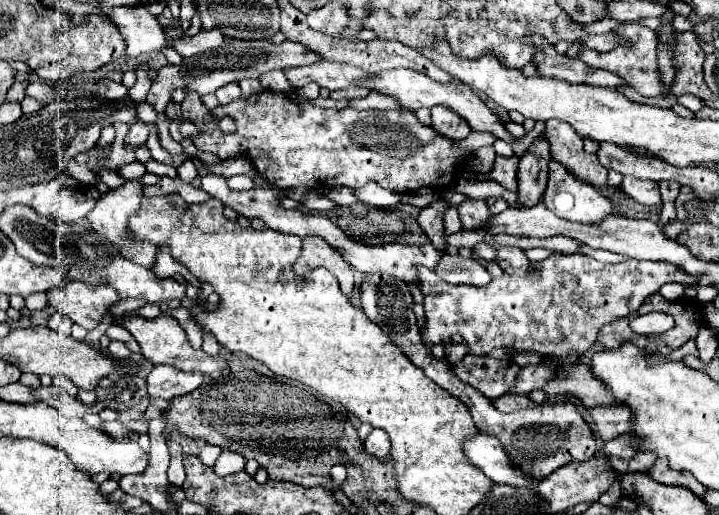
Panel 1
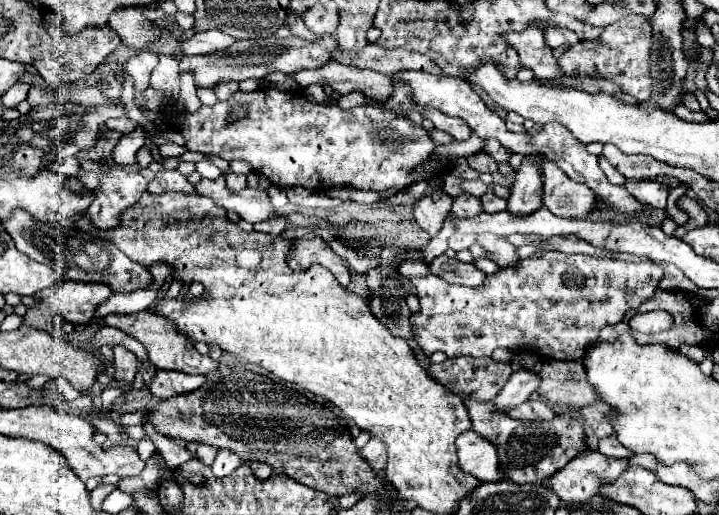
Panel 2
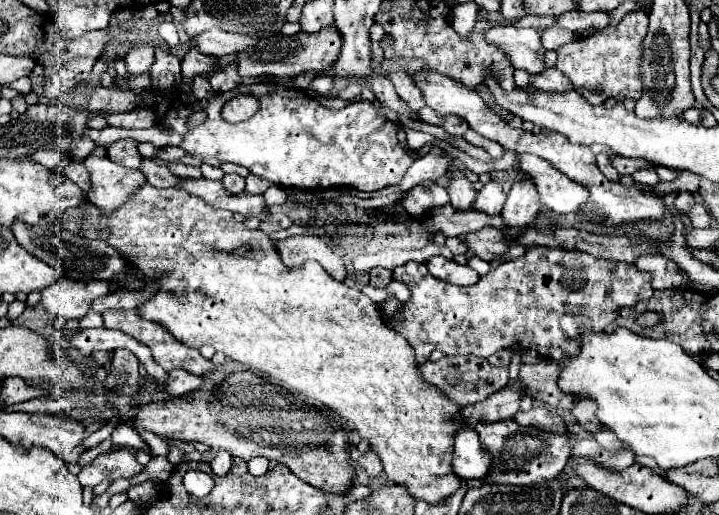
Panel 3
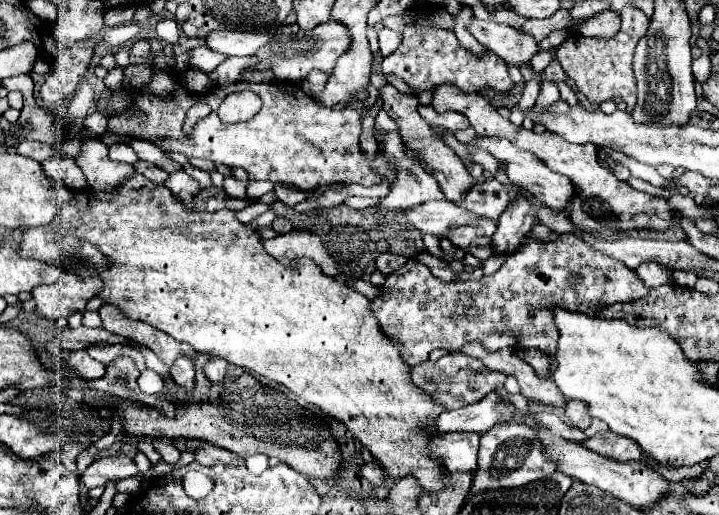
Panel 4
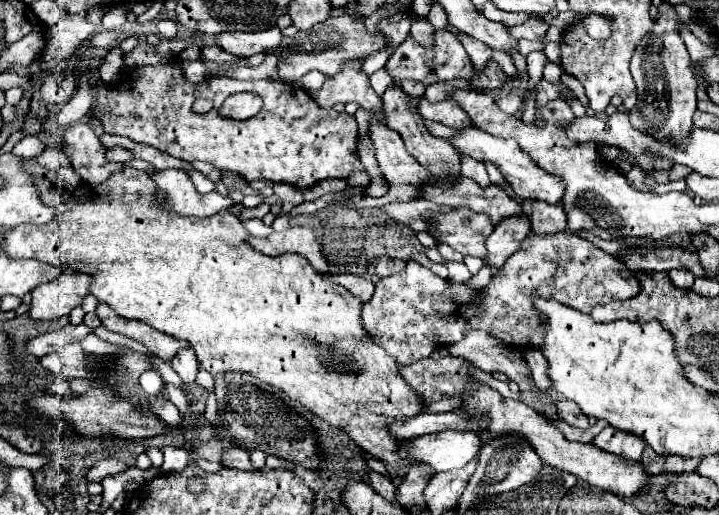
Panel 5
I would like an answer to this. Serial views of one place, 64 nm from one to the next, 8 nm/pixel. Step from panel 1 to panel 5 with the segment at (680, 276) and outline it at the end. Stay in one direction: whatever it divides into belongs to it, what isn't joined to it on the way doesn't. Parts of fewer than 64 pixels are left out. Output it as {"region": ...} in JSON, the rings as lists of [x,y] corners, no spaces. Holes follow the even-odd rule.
{"region":[[[530,234],[484,290],[468,290],[464,284],[438,278],[428,268],[408,260],[402,272],[376,284],[374,296],[362,306],[362,324],[400,366],[430,356],[438,346],[462,340],[472,328],[484,330],[508,346],[540,346],[540,316],[530,302],[534,288],[546,300],[552,298],[580,312],[590,312],[596,304],[636,296],[640,282],[616,256],[606,254],[578,234]]]}

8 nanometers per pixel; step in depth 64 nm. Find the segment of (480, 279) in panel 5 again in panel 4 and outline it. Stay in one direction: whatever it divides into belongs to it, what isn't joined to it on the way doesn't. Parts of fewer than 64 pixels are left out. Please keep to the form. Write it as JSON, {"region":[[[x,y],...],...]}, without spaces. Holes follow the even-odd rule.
{"region":[[[500,254],[493,255],[484,264],[482,264],[482,270],[484,270],[484,274],[492,274],[492,272],[496,272],[502,264],[504,264],[504,260],[506,260],[510,256],[510,254]]]}

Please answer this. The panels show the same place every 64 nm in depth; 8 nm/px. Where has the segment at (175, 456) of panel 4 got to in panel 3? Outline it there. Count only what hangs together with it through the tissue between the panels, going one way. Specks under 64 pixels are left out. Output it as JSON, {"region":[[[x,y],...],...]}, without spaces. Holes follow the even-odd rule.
{"region":[[[138,430],[138,432],[148,442],[154,456],[168,456],[168,444],[166,444],[164,438],[160,438],[160,436],[152,434],[152,432],[142,432],[142,430]]]}

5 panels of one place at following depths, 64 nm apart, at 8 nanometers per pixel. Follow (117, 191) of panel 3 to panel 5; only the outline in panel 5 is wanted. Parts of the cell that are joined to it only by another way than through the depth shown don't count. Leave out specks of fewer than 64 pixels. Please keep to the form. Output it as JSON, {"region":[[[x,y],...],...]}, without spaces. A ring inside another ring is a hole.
{"region":[[[90,120],[78,122],[64,130],[62,152],[86,184],[102,184],[112,172],[124,170],[124,164],[114,164],[104,158],[106,148],[94,134]]]}

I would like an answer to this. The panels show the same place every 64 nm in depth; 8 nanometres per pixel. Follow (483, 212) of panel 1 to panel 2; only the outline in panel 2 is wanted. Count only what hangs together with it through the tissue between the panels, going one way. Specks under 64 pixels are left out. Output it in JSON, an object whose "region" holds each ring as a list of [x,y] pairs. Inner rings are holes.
{"region":[[[460,192],[458,196],[454,196],[452,212],[456,212],[458,216],[474,216],[474,214],[482,212],[480,200],[468,192]]]}

